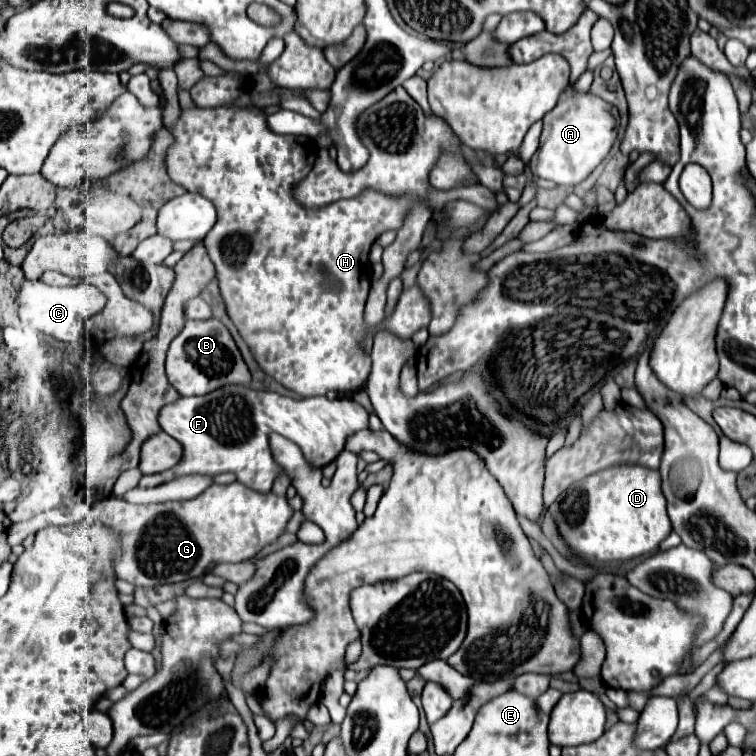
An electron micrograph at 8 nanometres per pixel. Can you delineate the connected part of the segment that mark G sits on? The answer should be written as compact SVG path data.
M212 483L196 499L132 505L110 497L110 525L122 535L122 557L114 563L118 579L156 587L204 577L218 563L240 563L284 533L292 509L286 497L258 493L242 483Z

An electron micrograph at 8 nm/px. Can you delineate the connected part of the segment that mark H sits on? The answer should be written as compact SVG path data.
M214 107L214 109L182 109L178 121L172 125L170 133L174 135L172 147L168 147L166 155L166 169L168 175L174 183L182 185L190 193L200 193L206 199L210 199L218 211L218 221L210 229L210 233L204 237L204 245L208 249L208 255L212 263L216 265L216 277L220 285L220 295L226 305L226 313L230 321L236 325L240 337L246 341L250 347L256 363L262 367L264 373L274 377L280 385L286 389L296 391L302 397L314 397L314 395L326 395L328 391L338 391L338 393L350 393L350 391L360 391L360 387L366 383L370 375L370 357L366 351L360 347L362 339L366 337L366 325L362 319L364 313L364 303L368 297L370 289L370 263L368 263L368 251L370 245L384 233L384 231L398 231L400 223L404 223L404 211L408 211L408 199L396 199L396 195L380 195L380 191L362 191L358 197L352 199L342 199L334 201L330 205L324 205L320 209L304 209L296 201L292 201L292 185L302 181L318 155L318 145L314 139L308 137L296 137L296 135L278 135L270 131L266 123L266 113L258 107Z

